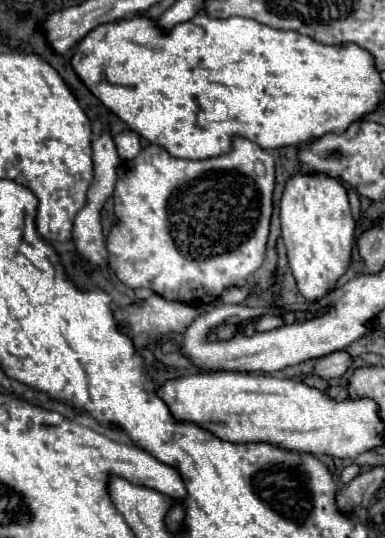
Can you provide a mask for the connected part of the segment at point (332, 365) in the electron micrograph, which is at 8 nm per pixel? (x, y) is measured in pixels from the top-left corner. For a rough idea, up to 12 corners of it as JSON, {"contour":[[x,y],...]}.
{"contour":[[345,350],[317,358],[313,372],[323,380],[339,378],[353,358]]}

